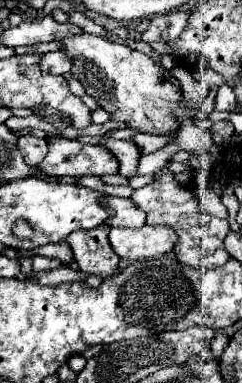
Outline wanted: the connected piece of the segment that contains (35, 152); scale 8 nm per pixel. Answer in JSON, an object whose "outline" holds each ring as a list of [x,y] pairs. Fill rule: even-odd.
{"outline":[[[25,135],[17,139],[17,147],[25,157],[25,163],[29,167],[37,167],[45,155],[47,155],[47,141],[45,139],[37,139],[33,135]]]}

